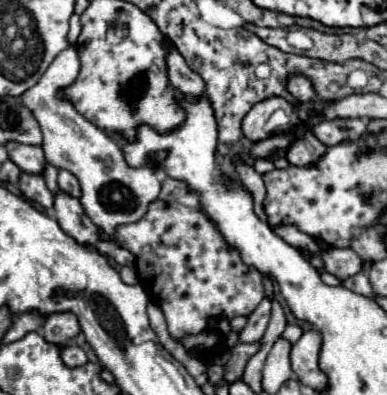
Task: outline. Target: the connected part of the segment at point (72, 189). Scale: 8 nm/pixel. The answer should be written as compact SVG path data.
M65 169L59 171L59 187L61 187L63 193L67 193L67 195L71 195L71 197L77 197L77 199L81 197L81 187L79 187L77 177L75 177L73 173L65 171Z

